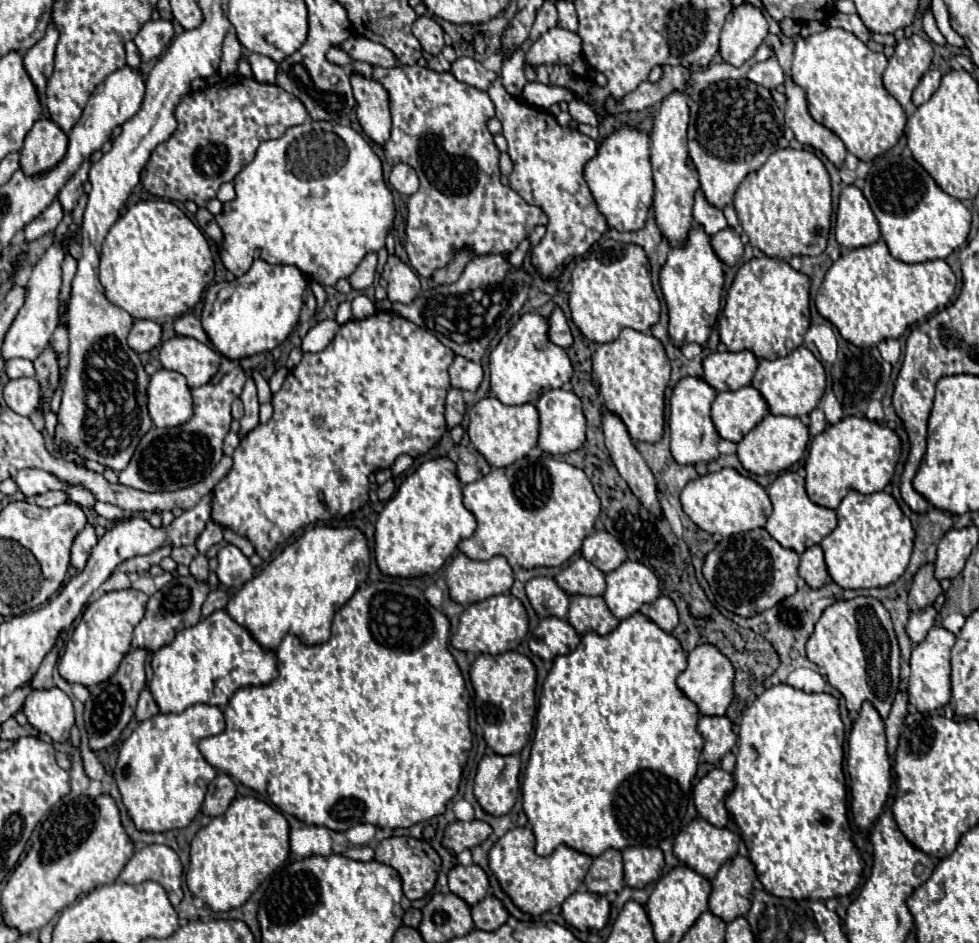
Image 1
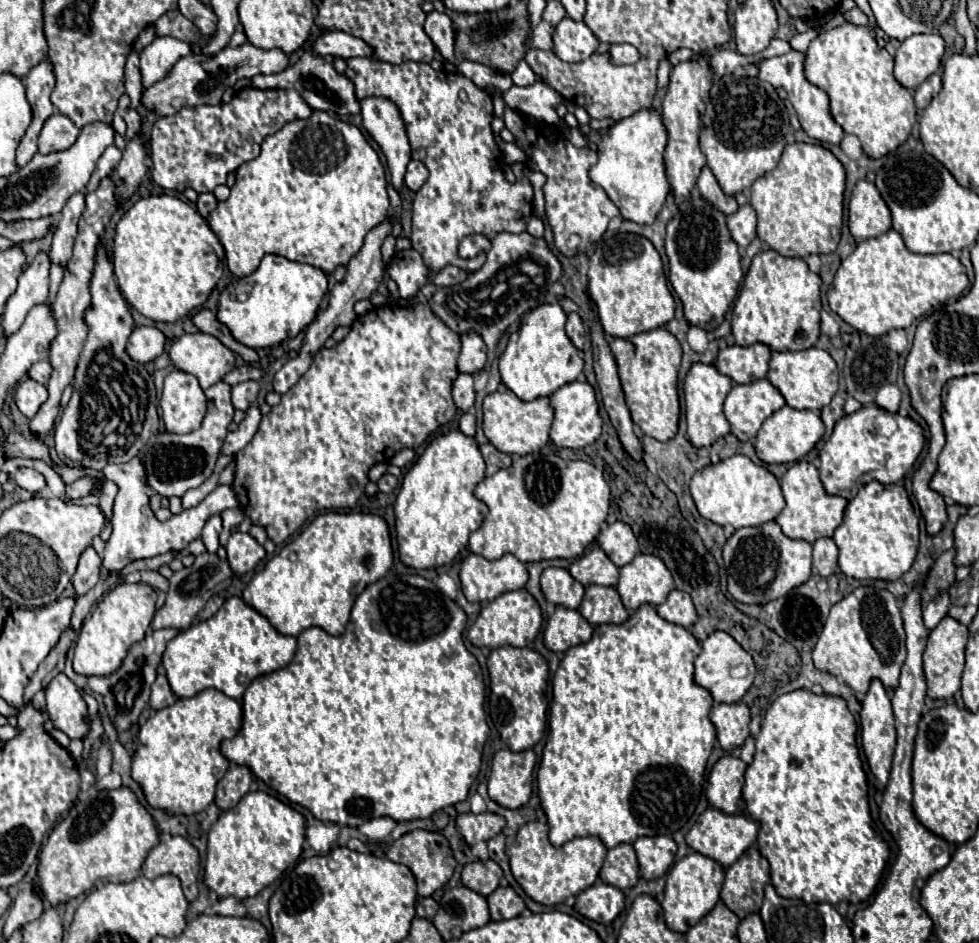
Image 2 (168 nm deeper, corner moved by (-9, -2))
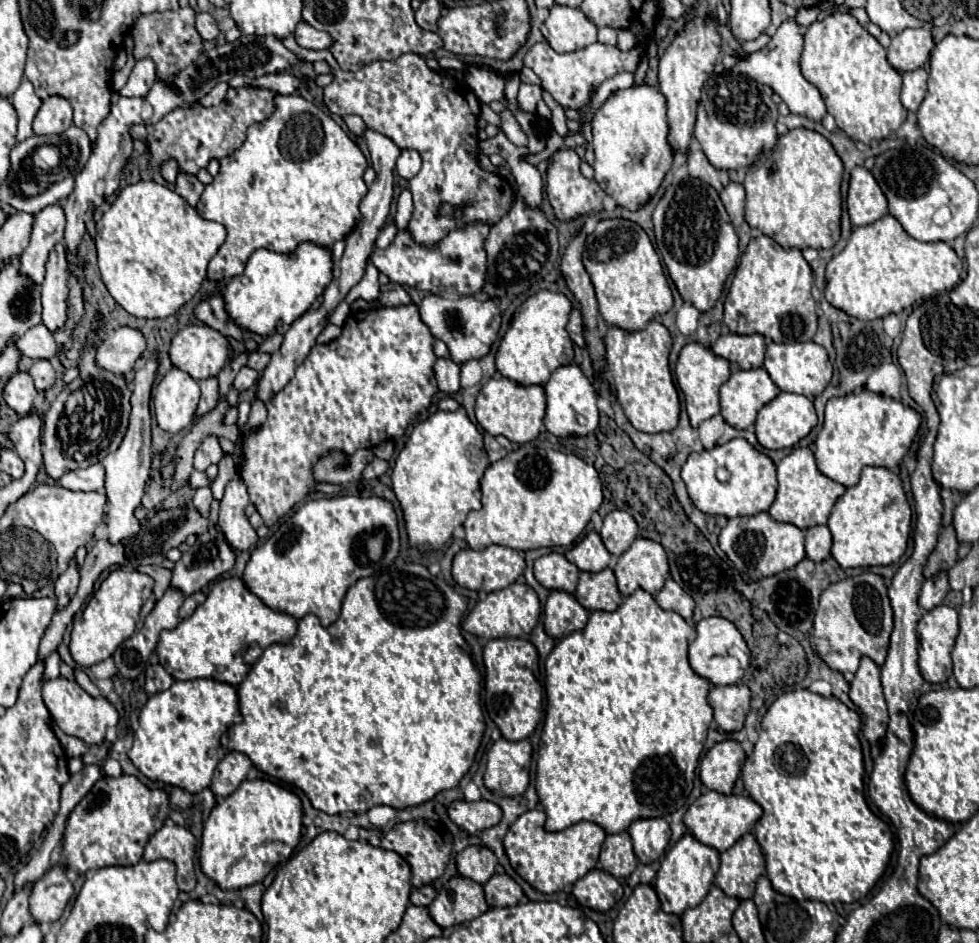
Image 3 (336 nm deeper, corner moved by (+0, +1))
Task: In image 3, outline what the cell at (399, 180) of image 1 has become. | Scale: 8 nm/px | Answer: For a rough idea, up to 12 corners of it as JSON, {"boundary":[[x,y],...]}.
{"boundary":[[413,149],[401,151],[397,173],[413,179],[421,169],[421,157]]}

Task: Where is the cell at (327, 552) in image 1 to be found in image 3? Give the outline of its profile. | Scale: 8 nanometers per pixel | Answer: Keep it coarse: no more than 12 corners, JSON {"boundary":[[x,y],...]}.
{"boundary":[[379,497],[303,503],[247,561],[269,609],[337,621],[399,553]]}

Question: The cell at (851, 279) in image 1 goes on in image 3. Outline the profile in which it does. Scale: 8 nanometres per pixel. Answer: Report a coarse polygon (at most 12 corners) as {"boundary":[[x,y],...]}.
{"boundary":[[885,215],[827,263],[825,299],[861,321],[961,281],[961,259]]}

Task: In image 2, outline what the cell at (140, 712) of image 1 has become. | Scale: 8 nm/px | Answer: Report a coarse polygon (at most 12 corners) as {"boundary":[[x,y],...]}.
{"boundary":[[166,676],[152,684],[150,706],[154,710],[176,702]]}

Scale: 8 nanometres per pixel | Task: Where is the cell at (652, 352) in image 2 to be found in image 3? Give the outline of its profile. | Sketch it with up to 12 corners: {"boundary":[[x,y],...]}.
{"boundary":[[609,327],[617,401],[643,433],[675,429],[671,335]]}

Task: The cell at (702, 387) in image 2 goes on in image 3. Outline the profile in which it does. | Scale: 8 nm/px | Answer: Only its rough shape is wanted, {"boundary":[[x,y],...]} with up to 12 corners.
{"boundary":[[701,343],[677,359],[691,427],[719,415],[729,363]]}

